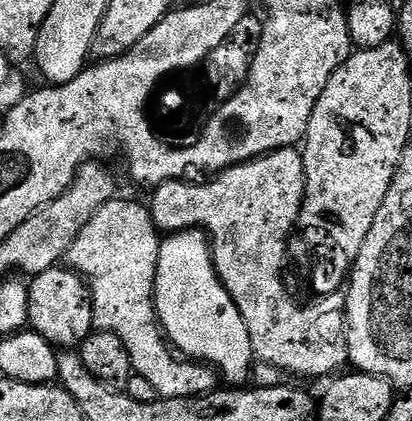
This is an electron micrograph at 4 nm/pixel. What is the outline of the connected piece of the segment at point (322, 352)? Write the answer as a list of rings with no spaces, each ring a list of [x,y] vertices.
[[[284,147],[281,151],[271,151],[270,154],[263,155],[257,159],[251,159],[248,163],[240,163],[236,167],[228,167],[225,171],[219,172],[215,177],[209,179],[212,179],[209,183],[196,183],[200,181],[173,181],[155,188],[151,192],[152,203],[150,202],[150,210],[156,230],[161,233],[175,233],[177,231],[203,229],[206,232],[212,248],[212,264],[216,266],[216,272],[220,280],[224,283],[226,293],[230,293],[234,305],[238,305],[238,313],[242,313],[242,321],[246,321],[246,329],[250,329],[252,353],[259,362],[274,365],[289,376],[305,375],[308,379],[320,379],[323,375],[328,375],[327,377],[335,376],[343,368],[340,366],[345,366],[348,363],[348,329],[344,326],[344,312],[341,300],[336,297],[320,297],[315,300],[317,303],[308,303],[305,307],[299,307],[292,300],[292,295],[288,292],[287,285],[284,284],[284,258],[288,255],[288,238],[291,237],[292,230],[294,232],[297,230],[300,221],[300,210],[304,204],[303,154],[296,147]]]

